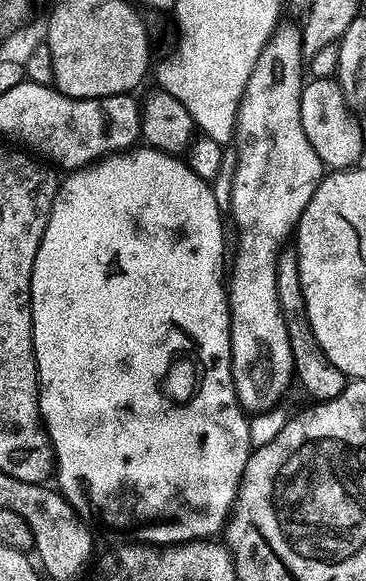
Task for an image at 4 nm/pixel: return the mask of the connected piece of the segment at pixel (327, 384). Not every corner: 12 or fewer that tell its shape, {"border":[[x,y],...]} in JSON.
{"border":[[299,257],[277,259],[277,303],[296,380],[318,402],[347,377],[325,355],[305,307]]}

